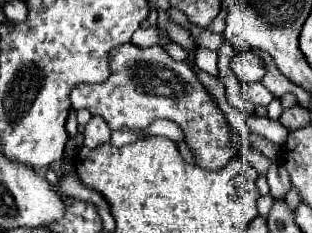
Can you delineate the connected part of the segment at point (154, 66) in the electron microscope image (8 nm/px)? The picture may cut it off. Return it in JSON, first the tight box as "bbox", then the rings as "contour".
{"bbox":[70,42,234,170],"contour":[[[129,42],[116,46],[110,50],[110,76],[102,84],[74,86],[70,100],[76,110],[88,108],[92,114],[100,114],[108,122],[114,130],[110,144],[116,148],[134,144],[146,136],[166,136],[174,142],[186,140],[198,158],[198,166],[208,170],[222,168],[234,156],[224,114],[214,106],[196,74],[184,62],[176,62],[161,45],[139,48]]]}

